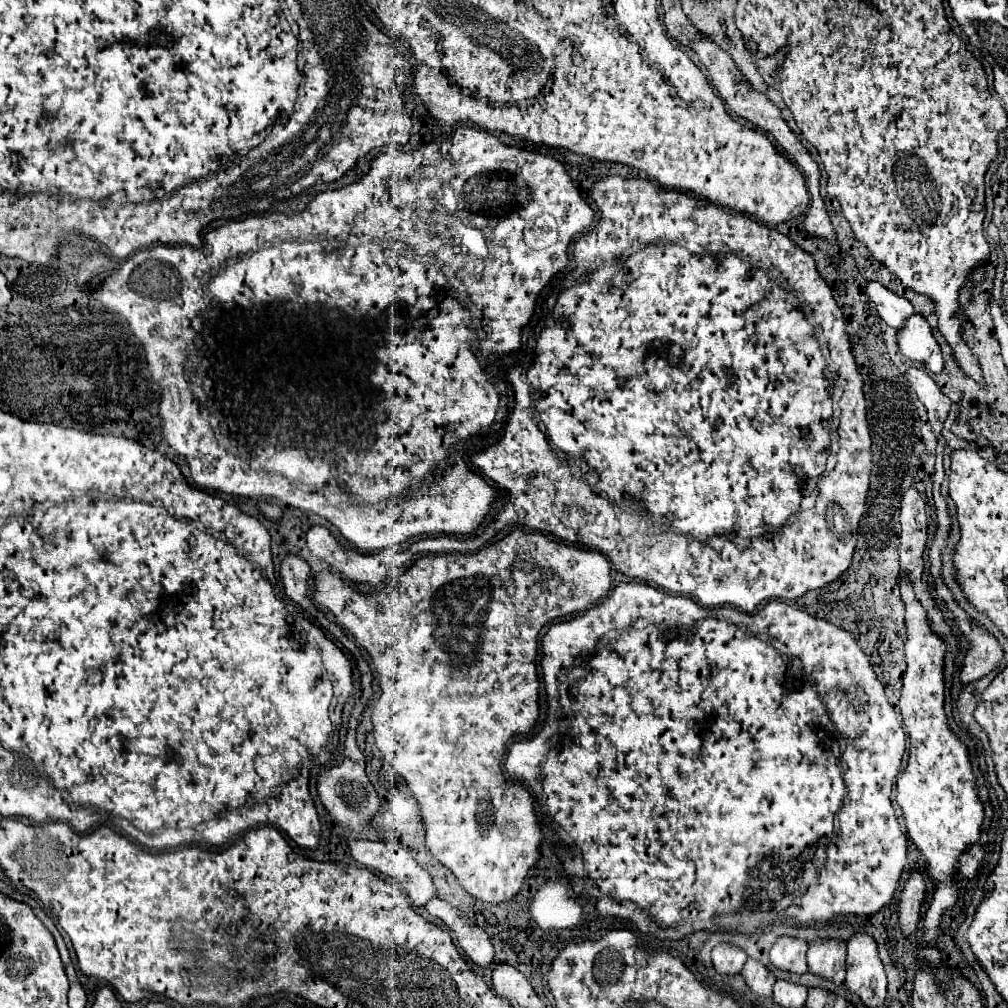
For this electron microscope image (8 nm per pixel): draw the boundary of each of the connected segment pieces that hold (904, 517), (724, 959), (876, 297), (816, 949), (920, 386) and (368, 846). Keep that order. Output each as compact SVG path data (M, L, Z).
M908 487L906 493L904 493L904 497L902 497L900 525L902 525L902 533L900 533L900 541L902 541L902 545L900 545L900 567L910 573L910 581L914 583L916 595L920 597L920 603L926 609L926 613L930 617L930 623L934 625L934 631L942 633L942 637L946 639L946 643L952 647L958 641L952 635L952 629L950 629L950 625L948 625L948 621L946 621L940 605L932 597L932 589L930 589L928 575L926 575L926 569L924 569L924 555L926 555L924 551L926 551L926 543L928 543L928 513L926 513L926 501L924 501L924 497L920 495L920 491L916 487Z
M722 943L718 947L712 949L712 963L714 963L714 969L718 975L724 975L724 977L732 977L732 975L738 975L746 963L746 953L734 945L728 945L728 943Z
M872 281L872 283L868 283L866 291L868 291L868 297L874 301L880 317L894 329L900 331L906 325L906 321L914 315L910 301L888 291L884 285Z
M814 941L808 949L808 971L834 985L844 983L844 961L846 943L844 941Z
M916 367L908 369L906 379L912 385L912 389L916 391L918 399L924 403L932 431L938 437L938 449L944 451L946 441L942 437L942 427L944 427L944 421L946 421L946 415L948 415L948 409L950 409L950 399L938 389L936 381L922 369L916 369Z
M350 839L348 841L352 857L358 865L366 867L366 869L378 869L382 875L390 875L396 883L400 883L402 889L406 889L410 901L414 903L414 907L424 907L432 897L436 897L436 887L432 883L432 877L426 869L422 869L414 857L402 849L402 845L398 841L366 841L366 839Z

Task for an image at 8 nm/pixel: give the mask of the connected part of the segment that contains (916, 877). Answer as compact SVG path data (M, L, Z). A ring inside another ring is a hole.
M912 871L906 885L904 885L900 903L898 903L900 927L904 929L904 935L914 933L914 929L918 925L918 911L924 901L924 891L926 891L924 875L920 871Z

